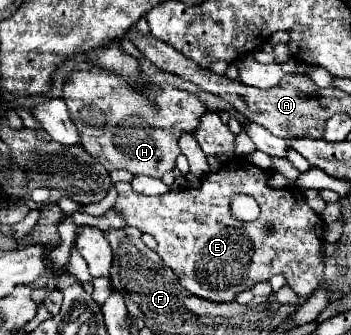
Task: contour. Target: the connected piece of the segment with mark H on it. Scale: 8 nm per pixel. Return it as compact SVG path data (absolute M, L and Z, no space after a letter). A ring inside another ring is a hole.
M99 69L73 71L73 75L63 83L63 99L79 131L81 145L85 147L89 155L93 155L107 171L125 169L125 171L131 171L133 175L149 175L149 177L163 177L163 173L175 167L175 159L181 153L177 145L179 135L183 131L195 131L199 117L205 113L205 105L187 91L181 91L171 85L131 87ZM151 101L159 105L159 111L151 107Z

